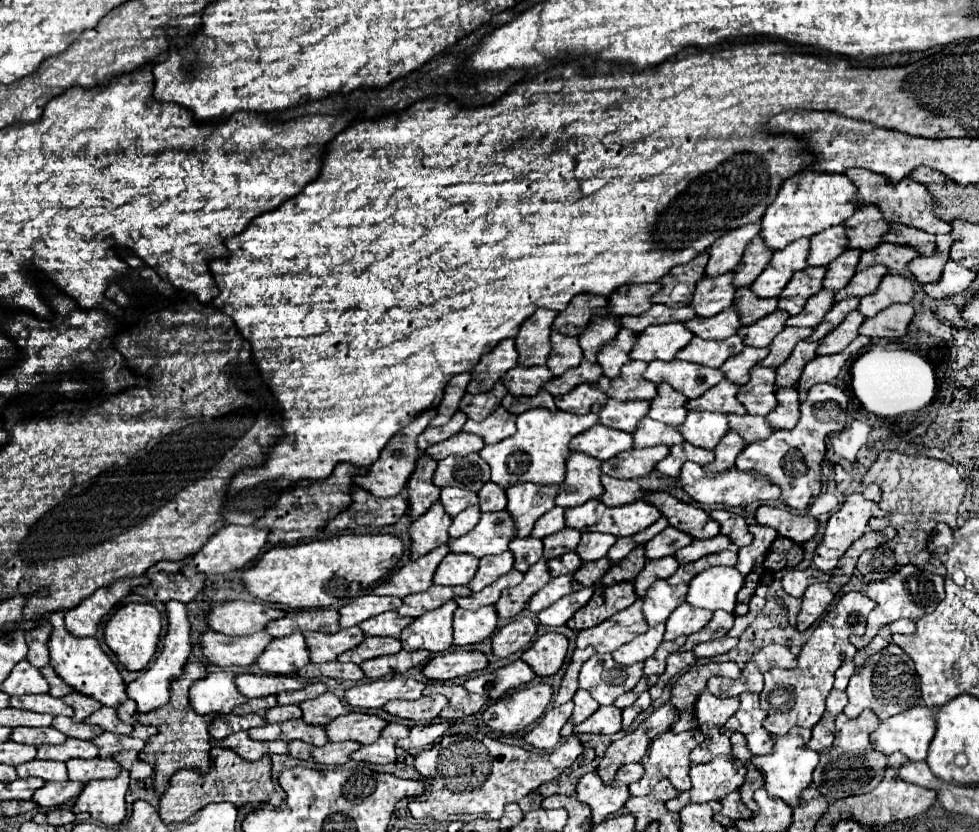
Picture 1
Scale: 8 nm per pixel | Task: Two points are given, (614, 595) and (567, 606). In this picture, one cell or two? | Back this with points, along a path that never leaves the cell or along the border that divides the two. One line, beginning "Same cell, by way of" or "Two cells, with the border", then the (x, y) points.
Two cells, with the border (566, 625), (576, 614), (576, 611), (579, 611), (581, 608), (584, 608), (584, 605), (588, 604), (588, 601), (594, 594), (593, 588)

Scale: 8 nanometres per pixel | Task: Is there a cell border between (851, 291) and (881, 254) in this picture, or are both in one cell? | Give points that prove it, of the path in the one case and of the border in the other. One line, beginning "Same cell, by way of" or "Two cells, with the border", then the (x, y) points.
Two cells, with the border (857, 271), (863, 271), (868, 267), (876, 265), (883, 265), (884, 267), (887, 267), (889, 269)

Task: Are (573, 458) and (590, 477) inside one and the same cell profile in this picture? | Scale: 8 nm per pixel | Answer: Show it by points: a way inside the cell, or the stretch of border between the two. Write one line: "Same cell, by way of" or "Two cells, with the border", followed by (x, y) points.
Same cell, by way of (582, 473)

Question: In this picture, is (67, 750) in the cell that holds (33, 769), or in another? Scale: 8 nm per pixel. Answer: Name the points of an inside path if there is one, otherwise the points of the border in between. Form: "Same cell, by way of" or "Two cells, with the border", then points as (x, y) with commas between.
Two cells, with the border (36, 758), (39, 760), (65, 762)

